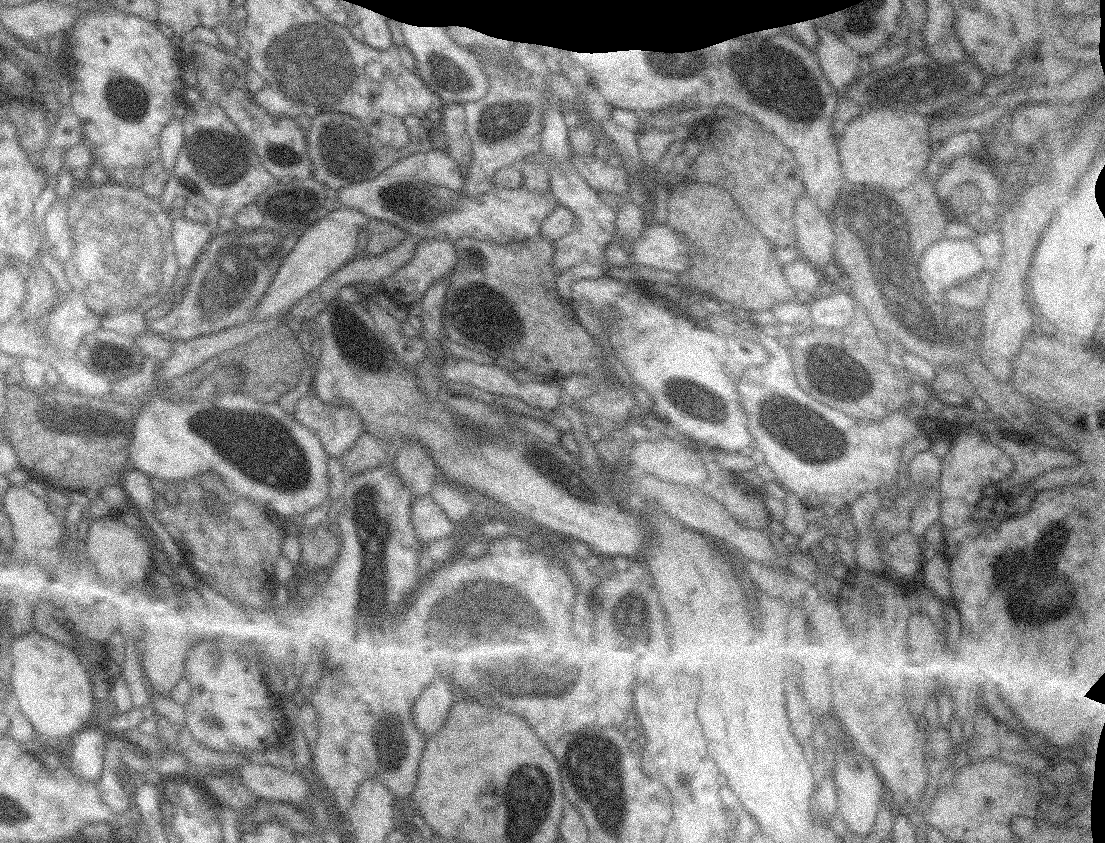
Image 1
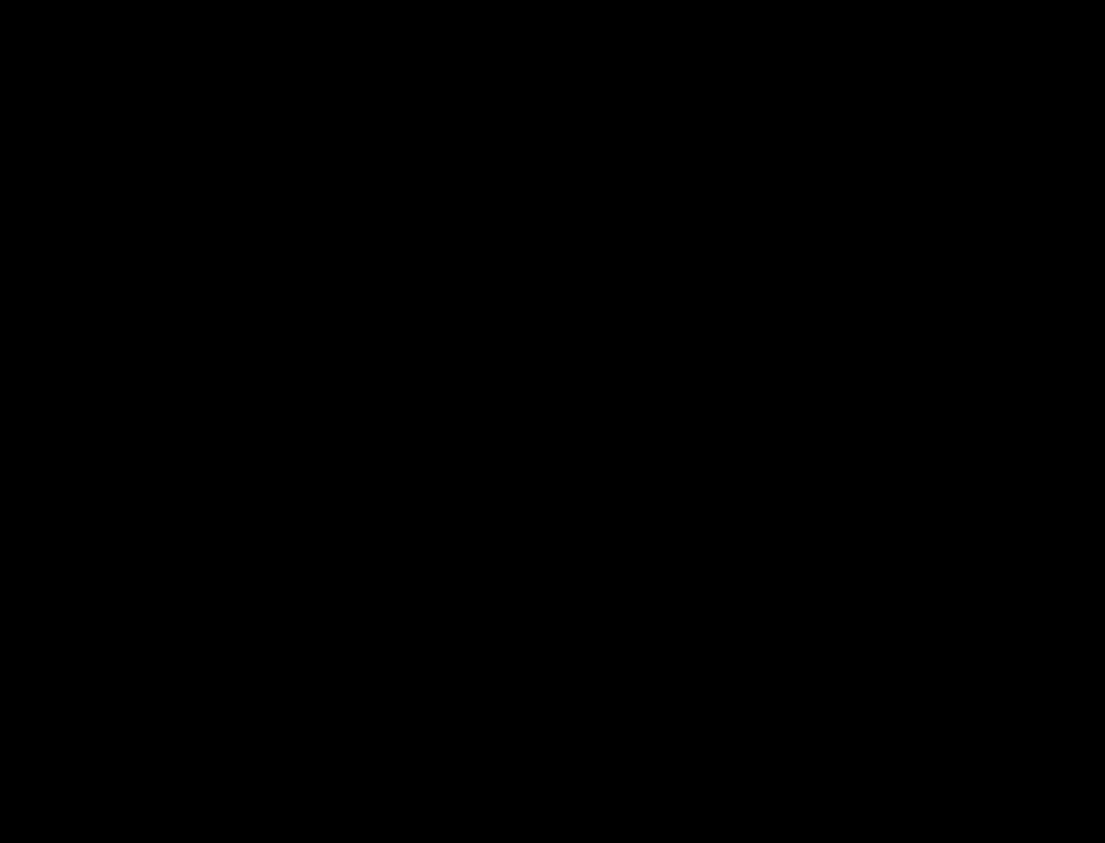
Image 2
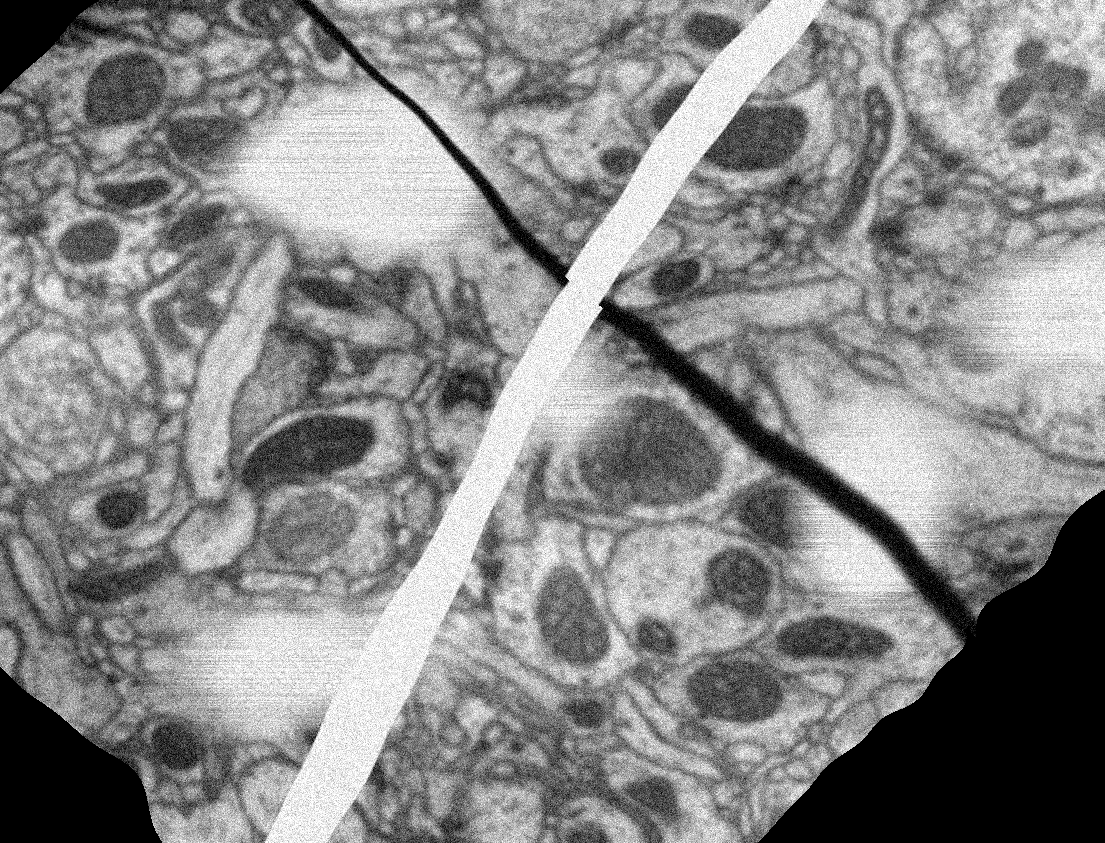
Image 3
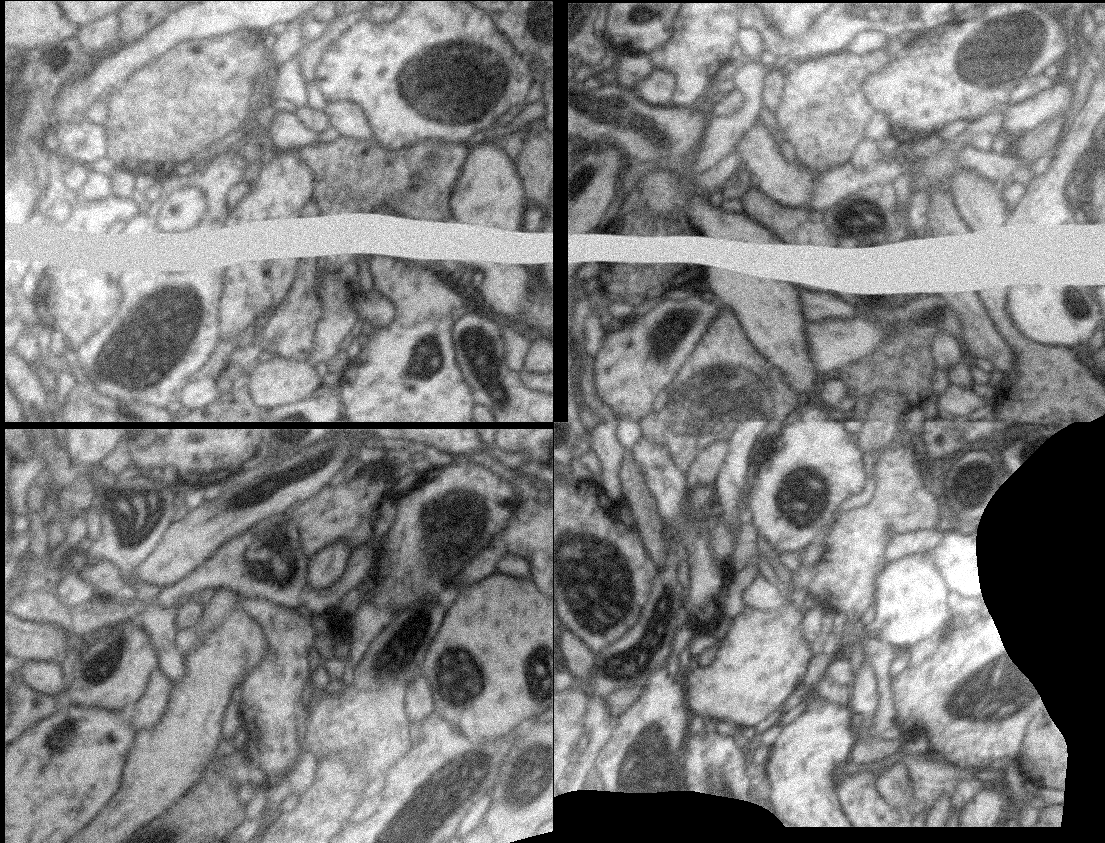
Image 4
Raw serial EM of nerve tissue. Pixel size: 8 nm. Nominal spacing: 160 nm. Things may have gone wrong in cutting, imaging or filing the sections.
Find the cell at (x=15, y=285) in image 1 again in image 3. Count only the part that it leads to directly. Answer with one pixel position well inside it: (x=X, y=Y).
(x=29, y=564)

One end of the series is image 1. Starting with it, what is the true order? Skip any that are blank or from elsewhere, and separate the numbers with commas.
1, 3, 4

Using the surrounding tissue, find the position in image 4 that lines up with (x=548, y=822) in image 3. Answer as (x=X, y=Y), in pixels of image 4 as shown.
(x=725, y=716)

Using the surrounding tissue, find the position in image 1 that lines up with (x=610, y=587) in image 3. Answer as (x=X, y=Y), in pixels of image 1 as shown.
(x=434, y=729)

